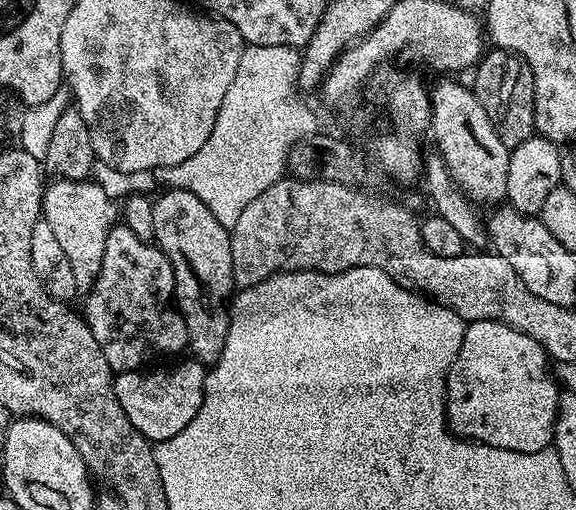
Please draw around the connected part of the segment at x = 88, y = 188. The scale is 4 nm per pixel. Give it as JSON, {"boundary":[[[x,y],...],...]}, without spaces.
{"boundary":[[[55,178],[48,181],[43,192],[41,218],[53,227],[55,239],[69,259],[76,291],[90,292],[101,272],[101,260],[105,260],[105,240],[109,240],[109,232],[117,218],[116,207],[115,210],[111,207],[106,188],[98,186],[95,180]]]}

